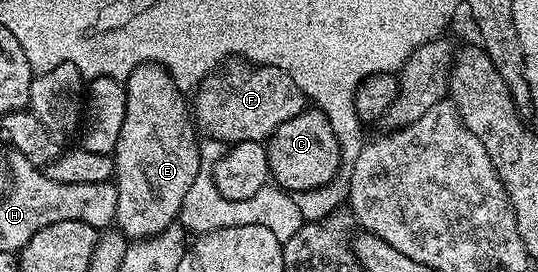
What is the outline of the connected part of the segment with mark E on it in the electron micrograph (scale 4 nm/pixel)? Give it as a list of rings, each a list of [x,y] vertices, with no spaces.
[[[140,65],[131,71],[131,75],[124,78],[124,86],[126,91],[126,114],[123,120],[123,127],[119,132],[118,145],[114,147],[111,154],[113,159],[113,171],[115,174],[115,184],[117,186],[117,219],[116,224],[119,226],[120,232],[124,233],[126,238],[133,241],[143,241],[147,237],[157,237],[168,225],[174,224],[181,216],[181,208],[183,207],[183,199],[187,195],[187,191],[191,191],[191,183],[195,183],[195,179],[203,171],[203,162],[201,160],[201,147],[199,144],[199,133],[195,128],[194,118],[191,116],[190,106],[187,104],[186,94],[171,79],[171,75],[161,65]]]

